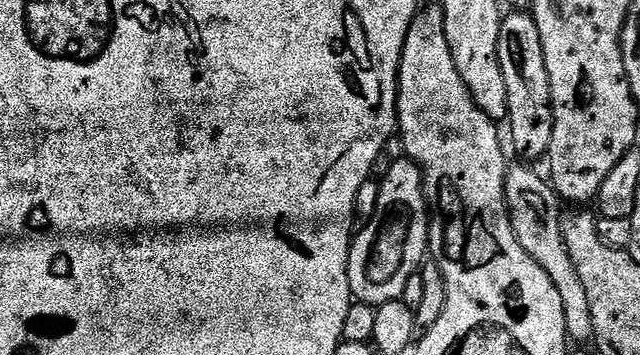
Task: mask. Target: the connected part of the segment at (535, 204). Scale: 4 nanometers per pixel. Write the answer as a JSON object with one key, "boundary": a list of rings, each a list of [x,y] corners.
{"boundary":[[[512,164],[507,167],[504,184],[506,200],[508,201],[508,215],[514,228],[514,236],[518,236],[518,244],[522,244],[524,251],[544,269],[546,276],[550,276],[550,280],[554,280],[554,288],[558,288],[558,296],[562,296],[562,308],[566,312],[566,328],[568,329],[569,339],[591,339],[592,321],[590,320],[590,306],[586,300],[586,290],[582,288],[582,280],[578,280],[578,272],[574,268],[574,262],[570,260],[570,252],[566,252],[566,244],[560,231],[560,223],[562,221],[561,199],[558,197],[551,181],[545,175],[543,178],[538,171],[531,170],[528,167],[531,165],[520,165],[524,166],[513,166]]]}

